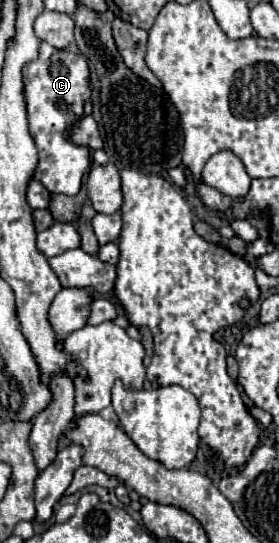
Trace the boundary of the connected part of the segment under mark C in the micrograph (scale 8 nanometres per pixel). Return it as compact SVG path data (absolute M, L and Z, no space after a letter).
M41 42L39 58L23 68L29 132L39 150L39 166L35 170L35 178L51 194L75 196L81 188L85 170L91 166L91 150L69 140L71 122L83 116L83 104L91 100L89 76L91 72L83 54L57 50L47 42Z

